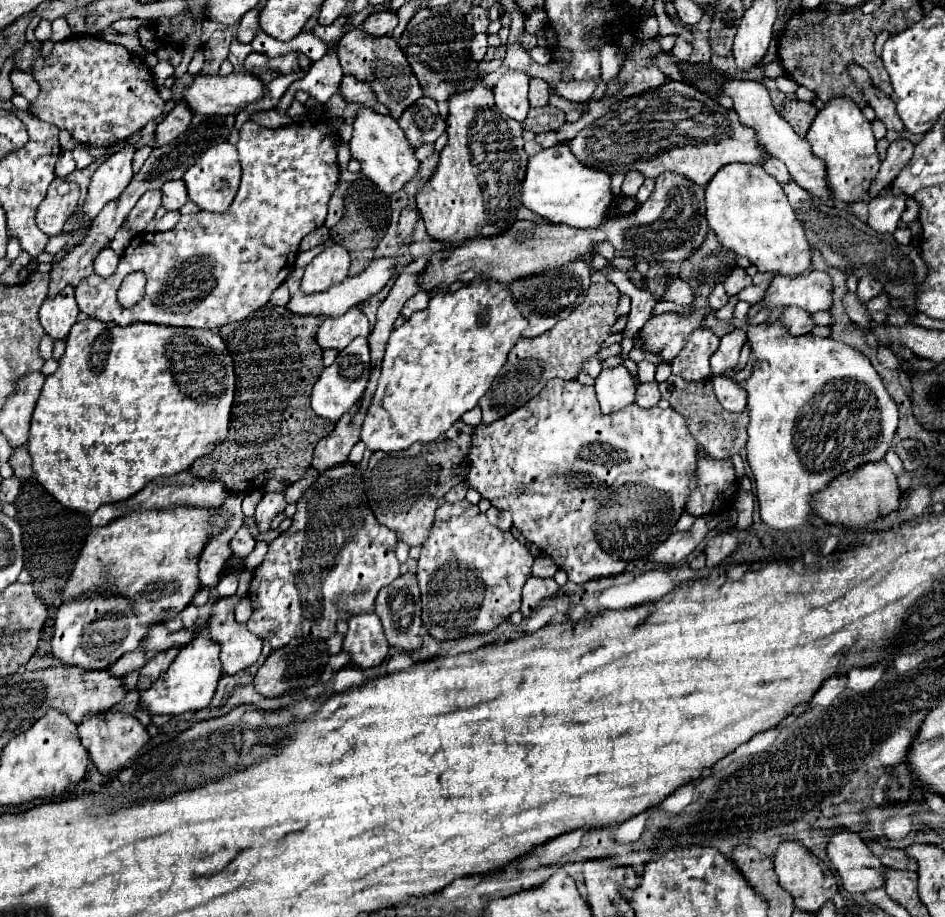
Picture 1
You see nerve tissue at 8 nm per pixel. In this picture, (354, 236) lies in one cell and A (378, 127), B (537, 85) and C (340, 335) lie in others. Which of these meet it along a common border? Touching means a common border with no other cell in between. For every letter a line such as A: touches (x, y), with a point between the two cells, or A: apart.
A: touches (377, 186)
B: apart
C: apart

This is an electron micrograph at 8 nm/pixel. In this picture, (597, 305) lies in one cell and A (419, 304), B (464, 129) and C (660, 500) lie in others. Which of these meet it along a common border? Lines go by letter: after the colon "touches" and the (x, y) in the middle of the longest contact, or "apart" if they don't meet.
A: apart
B: apart
C: touches (529, 400)

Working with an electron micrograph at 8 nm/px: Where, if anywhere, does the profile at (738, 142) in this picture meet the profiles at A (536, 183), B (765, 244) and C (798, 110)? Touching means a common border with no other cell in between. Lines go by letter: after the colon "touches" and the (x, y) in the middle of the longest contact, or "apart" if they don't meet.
A: touches (585, 163)
B: touches (732, 163)
C: apart

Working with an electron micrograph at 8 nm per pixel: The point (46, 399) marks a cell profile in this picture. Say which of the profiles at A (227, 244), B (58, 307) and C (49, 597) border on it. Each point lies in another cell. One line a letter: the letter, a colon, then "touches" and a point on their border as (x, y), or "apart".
A: touches (152, 323)
B: touches (69, 330)
C: touches (57, 499)

